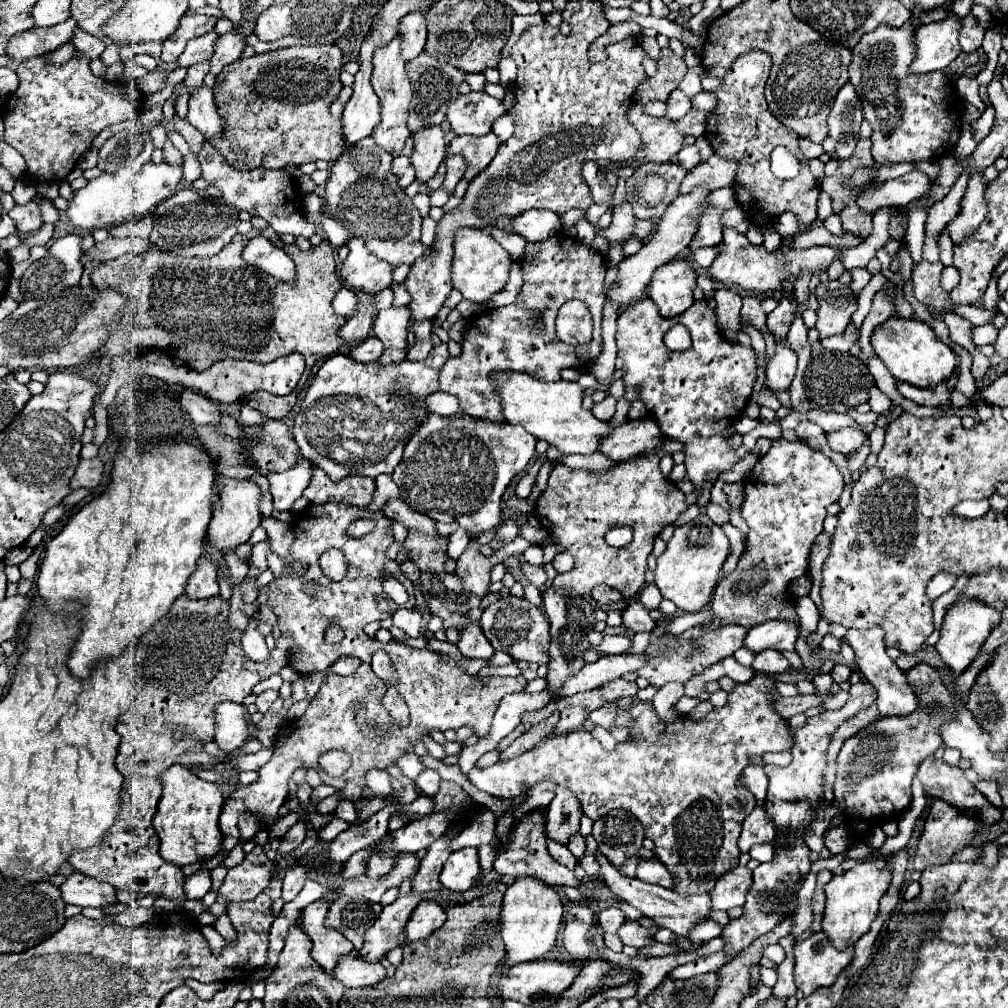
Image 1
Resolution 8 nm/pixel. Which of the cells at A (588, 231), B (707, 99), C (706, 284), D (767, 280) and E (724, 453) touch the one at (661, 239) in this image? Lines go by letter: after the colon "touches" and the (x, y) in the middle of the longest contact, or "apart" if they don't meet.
A: apart
B: apart
C: apart
D: apart
E: touches (633, 302)

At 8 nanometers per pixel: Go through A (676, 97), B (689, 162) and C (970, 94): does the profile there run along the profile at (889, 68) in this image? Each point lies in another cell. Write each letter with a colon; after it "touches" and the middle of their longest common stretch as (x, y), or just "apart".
A: apart
B: apart
C: touches (957, 91)

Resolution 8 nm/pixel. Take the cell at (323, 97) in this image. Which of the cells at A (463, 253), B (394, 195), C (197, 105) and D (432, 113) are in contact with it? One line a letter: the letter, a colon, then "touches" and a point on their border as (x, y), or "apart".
A: apart
B: touches (340, 154)
C: touches (218, 111)
D: apart

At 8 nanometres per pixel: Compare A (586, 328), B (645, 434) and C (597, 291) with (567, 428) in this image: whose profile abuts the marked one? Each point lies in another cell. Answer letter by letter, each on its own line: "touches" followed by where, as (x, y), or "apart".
A: apart
B: touches (604, 437)
C: touches (518, 372)

